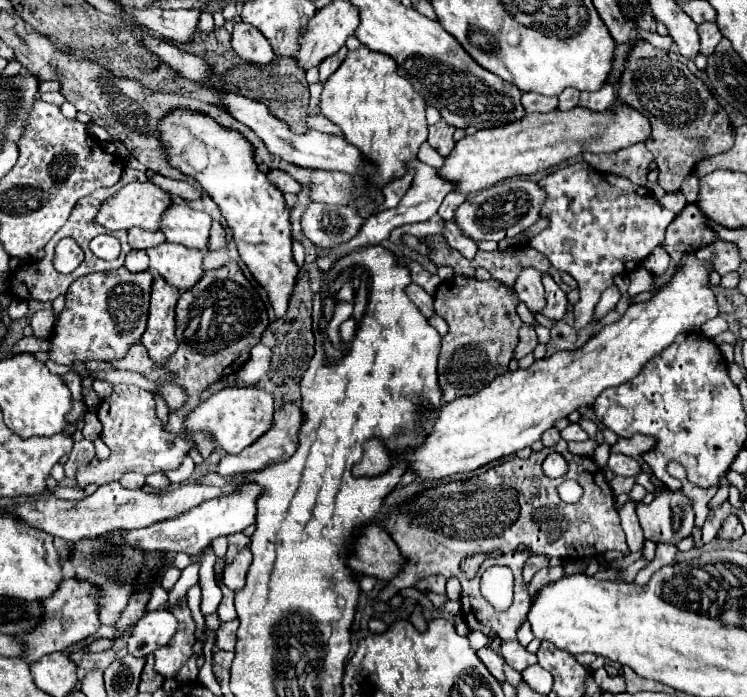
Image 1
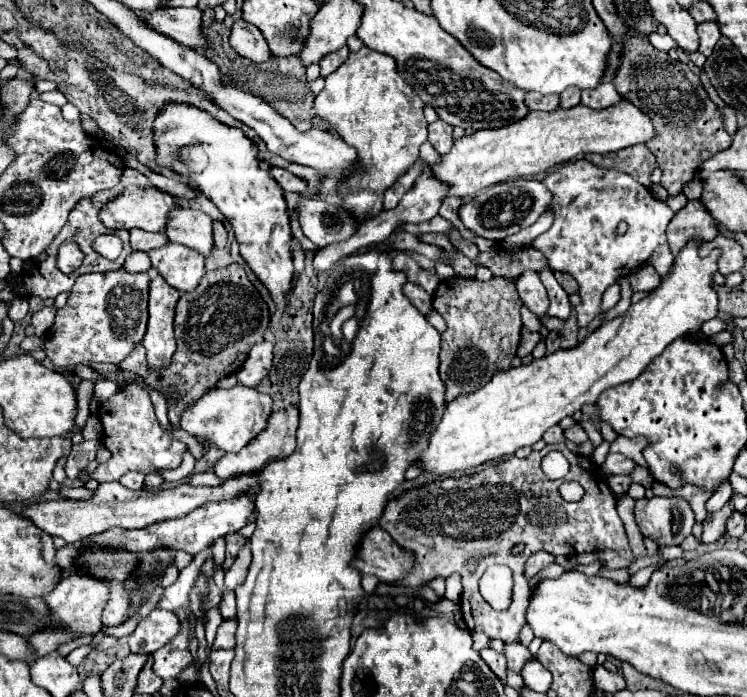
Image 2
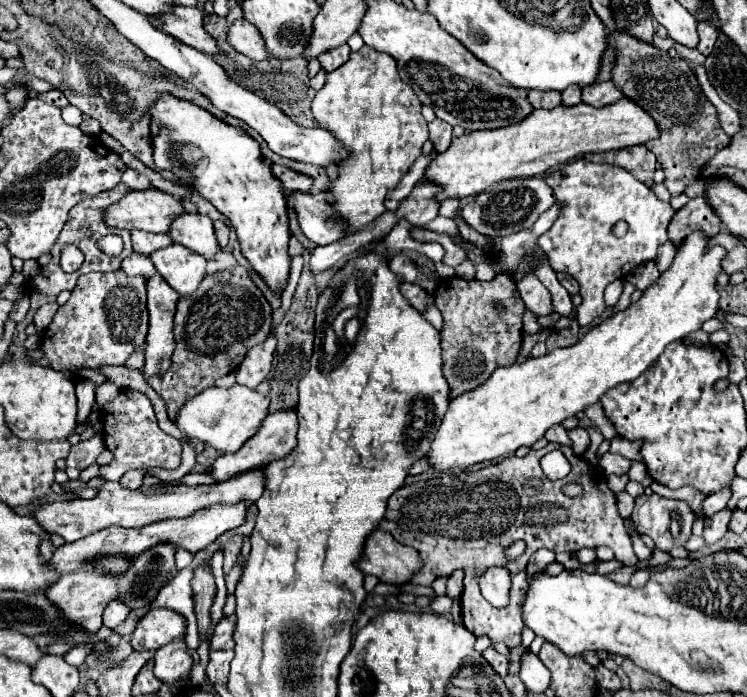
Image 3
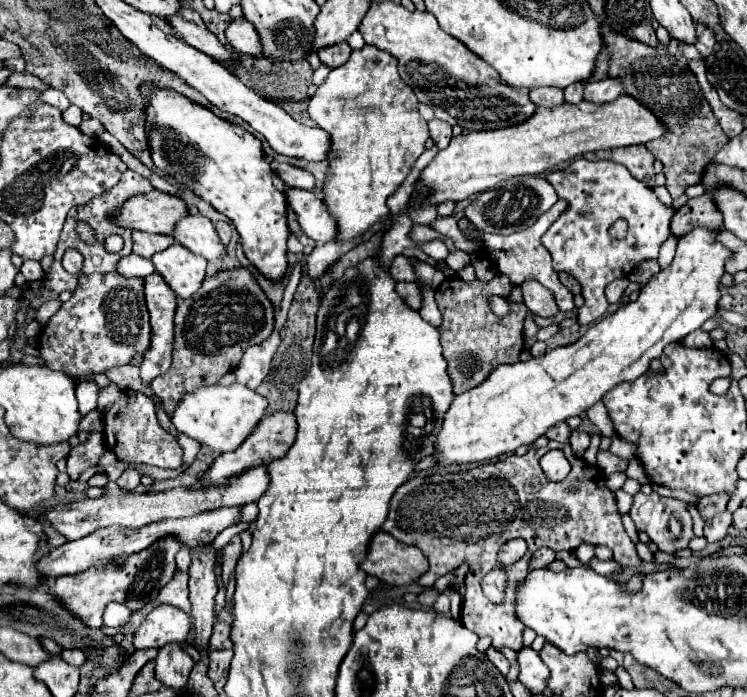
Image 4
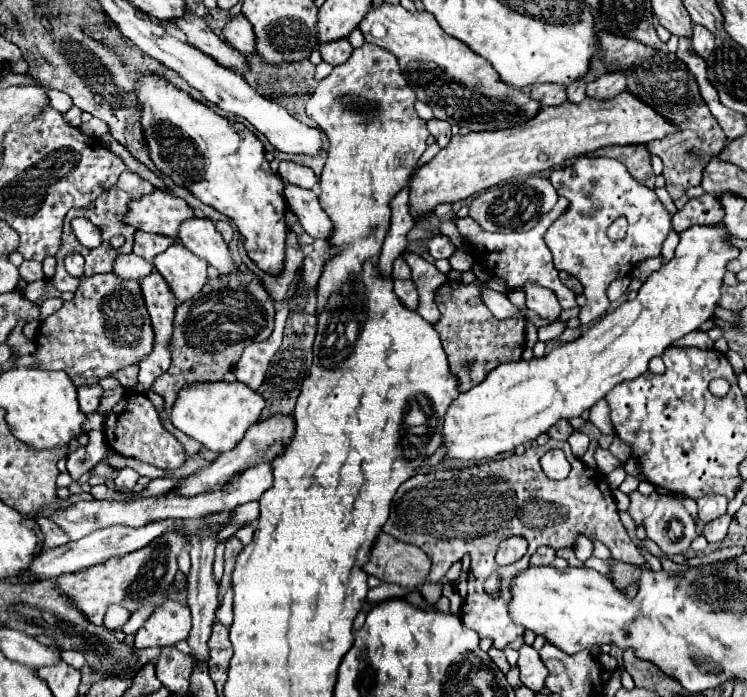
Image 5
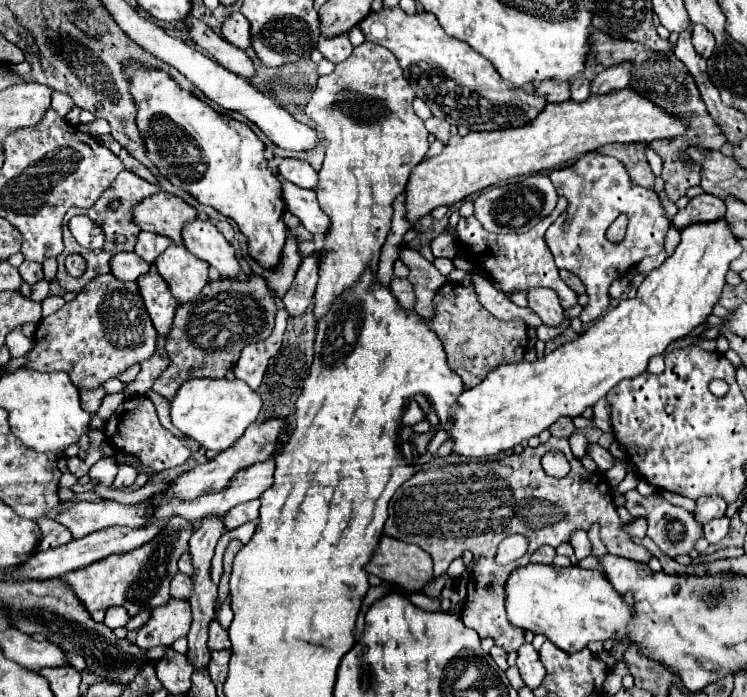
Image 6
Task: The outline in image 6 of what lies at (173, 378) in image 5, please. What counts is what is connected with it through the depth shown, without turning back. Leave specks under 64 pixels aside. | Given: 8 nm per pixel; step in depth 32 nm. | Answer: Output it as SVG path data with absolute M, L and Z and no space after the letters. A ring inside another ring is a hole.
M252 274L248 282L238 282L236 278L220 278L216 282L210 282L204 286L198 300L178 306L172 330L166 338L170 364L156 378L152 390L172 400L178 386L188 378L222 378L238 362L240 350L246 344L270 336L276 312L276 296L262 276Z

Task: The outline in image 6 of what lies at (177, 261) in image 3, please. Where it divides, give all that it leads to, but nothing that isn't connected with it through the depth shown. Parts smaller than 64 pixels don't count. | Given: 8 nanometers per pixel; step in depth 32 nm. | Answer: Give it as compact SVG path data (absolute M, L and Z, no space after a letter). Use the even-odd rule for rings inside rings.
M170 244L168 250L154 260L154 264L178 304L196 300L208 284L208 264L190 254L184 246Z

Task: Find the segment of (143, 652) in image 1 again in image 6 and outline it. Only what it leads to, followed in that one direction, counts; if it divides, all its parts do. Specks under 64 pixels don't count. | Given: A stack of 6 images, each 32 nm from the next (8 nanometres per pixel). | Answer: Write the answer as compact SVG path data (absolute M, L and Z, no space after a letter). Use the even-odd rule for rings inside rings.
M170 598L168 604L152 610L150 620L138 630L136 644L140 648L172 646L180 636L188 634L190 622L188 600Z

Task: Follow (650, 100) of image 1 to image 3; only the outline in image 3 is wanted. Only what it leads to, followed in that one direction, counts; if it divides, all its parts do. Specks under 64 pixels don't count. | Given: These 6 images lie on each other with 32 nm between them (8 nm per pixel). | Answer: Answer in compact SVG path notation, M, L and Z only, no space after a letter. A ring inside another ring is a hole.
M612 32L610 40L614 42L616 52L612 80L618 82L624 96L632 98L638 106L648 110L652 118L656 118L662 134L658 140L650 140L646 146L662 164L668 192L672 196L680 196L688 184L700 178L706 160L710 160L720 148L728 146L730 138L720 128L714 106L702 94L696 74L684 58L672 58L666 50L620 32Z

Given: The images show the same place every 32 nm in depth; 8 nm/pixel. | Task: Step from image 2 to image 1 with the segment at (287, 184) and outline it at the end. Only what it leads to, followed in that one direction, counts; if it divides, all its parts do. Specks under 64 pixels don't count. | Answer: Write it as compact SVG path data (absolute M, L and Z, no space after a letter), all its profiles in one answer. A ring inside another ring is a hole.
M270 170L268 172L268 178L270 178L270 182L274 182L284 194L288 194L288 192L292 192L292 194L298 194L300 190L302 190L302 184L298 182L298 180L294 180L288 172L284 172L284 170Z

